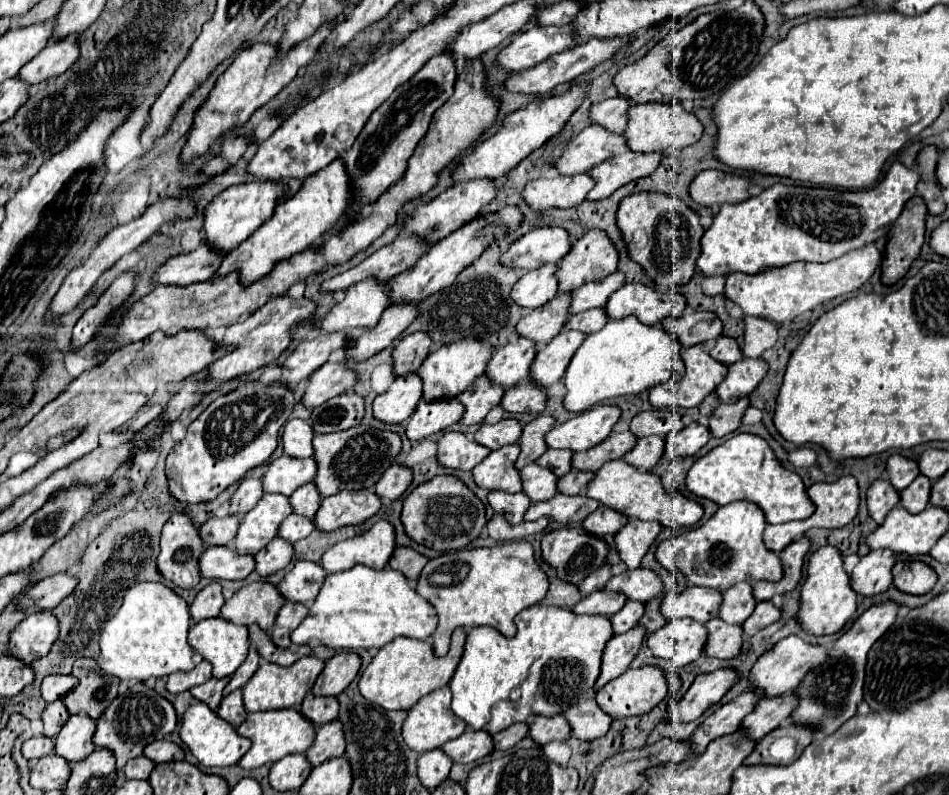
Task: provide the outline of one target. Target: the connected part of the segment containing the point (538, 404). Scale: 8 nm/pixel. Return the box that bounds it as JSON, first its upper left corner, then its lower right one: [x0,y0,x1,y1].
[501,381,547,413]

